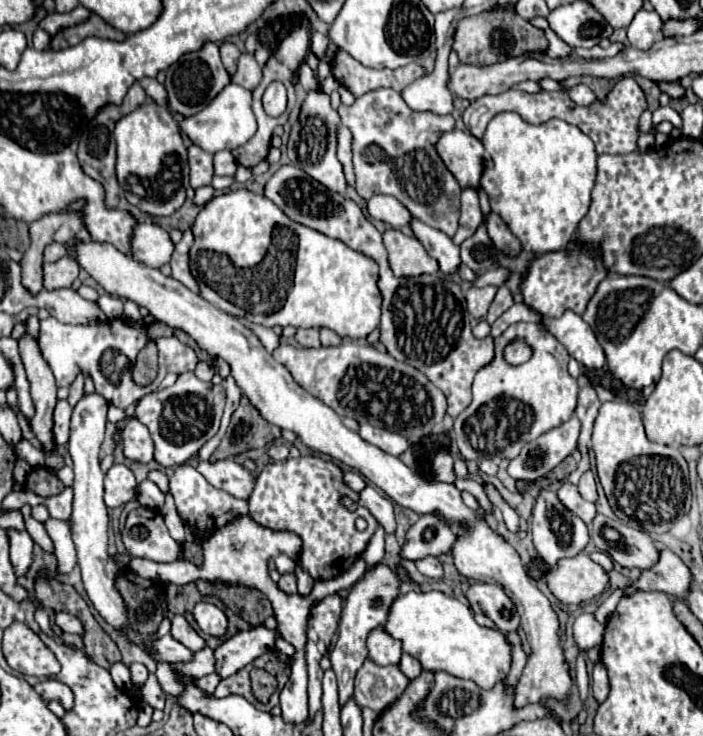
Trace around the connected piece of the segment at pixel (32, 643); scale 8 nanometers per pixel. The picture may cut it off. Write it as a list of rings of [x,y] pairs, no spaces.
[[[15,624],[5,630],[3,654],[9,666],[21,674],[55,676],[61,670],[55,654],[51,654],[41,638],[23,624]]]

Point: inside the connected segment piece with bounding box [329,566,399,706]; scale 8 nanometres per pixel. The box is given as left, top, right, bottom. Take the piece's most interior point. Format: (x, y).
(366, 608)

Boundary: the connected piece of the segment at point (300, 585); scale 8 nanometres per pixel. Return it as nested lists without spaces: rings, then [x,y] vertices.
[[[297,566],[295,576],[297,576],[297,594],[299,594],[299,596],[309,596],[311,590],[313,590],[313,582],[315,582],[315,580],[313,580],[307,572],[299,570],[299,566]]]

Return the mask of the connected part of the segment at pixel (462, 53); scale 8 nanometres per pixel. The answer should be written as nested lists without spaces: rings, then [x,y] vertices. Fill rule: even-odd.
[[[493,8],[483,14],[467,16],[459,22],[455,32],[453,50],[459,54],[459,60],[463,64],[475,64],[475,66],[487,66],[495,62],[503,62],[507,58],[515,58],[519,54],[527,52],[545,52],[547,40],[543,36],[543,30],[533,28],[527,20],[519,18],[513,10]]]

